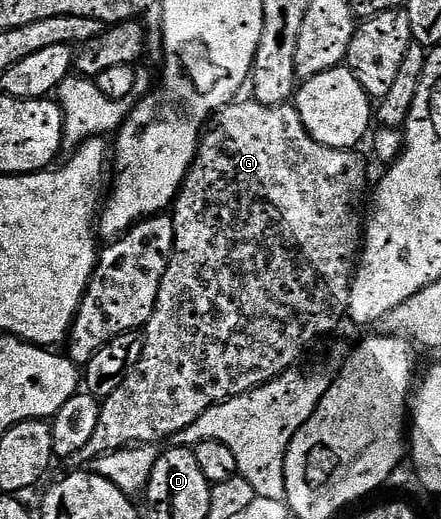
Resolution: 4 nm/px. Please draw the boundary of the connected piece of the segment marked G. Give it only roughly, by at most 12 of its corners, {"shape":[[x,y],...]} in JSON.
{"shape":[[289,103],[212,118],[145,350],[73,471],[340,322],[369,173]]}

